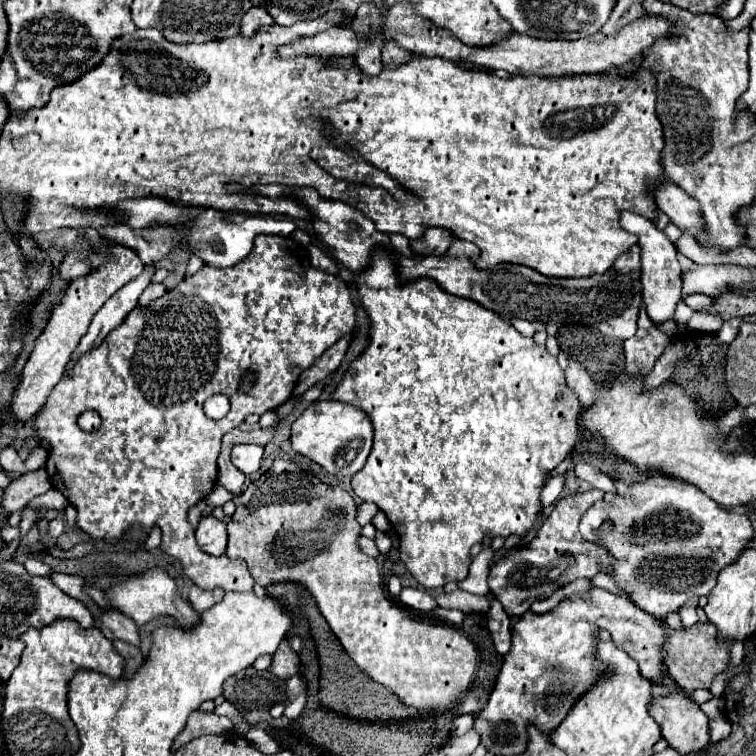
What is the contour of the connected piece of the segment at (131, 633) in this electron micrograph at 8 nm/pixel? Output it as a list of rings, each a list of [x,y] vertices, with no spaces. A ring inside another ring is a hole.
[[[109,610],[109,612],[101,612],[101,614],[103,614],[101,632],[105,634],[105,638],[109,638],[109,640],[117,638],[117,640],[129,642],[129,644],[139,648],[139,644],[141,644],[139,628],[129,616],[125,616],[125,614],[117,612],[117,610]]]

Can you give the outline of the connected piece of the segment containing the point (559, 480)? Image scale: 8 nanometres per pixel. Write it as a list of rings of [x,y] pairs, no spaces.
[[[557,474],[557,476],[549,478],[547,484],[545,484],[545,488],[543,488],[543,492],[541,492],[541,504],[543,506],[553,504],[559,498],[563,486],[565,486],[565,474]]]

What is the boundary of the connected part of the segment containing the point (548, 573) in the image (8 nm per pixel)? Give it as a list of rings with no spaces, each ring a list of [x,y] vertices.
[[[593,488],[583,494],[561,498],[533,542],[523,548],[511,548],[503,556],[501,564],[495,564],[491,568],[489,588],[495,592],[497,600],[509,616],[523,616],[535,600],[545,600],[557,588],[577,578],[591,578],[601,572],[601,566],[609,566],[609,554],[605,554],[605,550],[601,550],[599,546],[585,542],[585,538],[577,530],[581,514],[591,506],[591,502],[601,500],[603,494],[603,490]]]

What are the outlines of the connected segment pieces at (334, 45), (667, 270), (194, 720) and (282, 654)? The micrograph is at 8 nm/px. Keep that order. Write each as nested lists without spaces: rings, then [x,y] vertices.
[[[329,28],[311,38],[301,38],[289,46],[281,46],[279,54],[283,58],[295,56],[353,56],[361,46],[361,40],[353,32],[353,28]]]
[[[621,212],[621,226],[633,234],[639,236],[639,248],[641,248],[641,264],[643,264],[643,272],[641,272],[641,296],[643,296],[643,304],[647,308],[649,318],[655,324],[663,324],[667,320],[673,320],[675,316],[675,306],[681,300],[681,288],[683,288],[683,270],[677,262],[677,250],[675,246],[667,240],[667,236],[663,232],[657,230],[657,226],[653,222],[649,222],[647,218],[635,214],[635,212]]]
[[[195,710],[193,714],[189,714],[187,718],[187,724],[185,728],[181,730],[181,734],[175,736],[173,740],[173,752],[177,752],[181,746],[185,746],[187,742],[199,738],[199,736],[205,736],[205,734],[223,734],[227,730],[231,730],[233,724],[229,718],[219,718],[215,716],[213,712],[199,712]]]
[[[283,640],[281,646],[277,648],[277,652],[273,654],[273,664],[271,664],[271,672],[277,678],[291,678],[299,672],[299,656],[287,646],[287,642]]]

